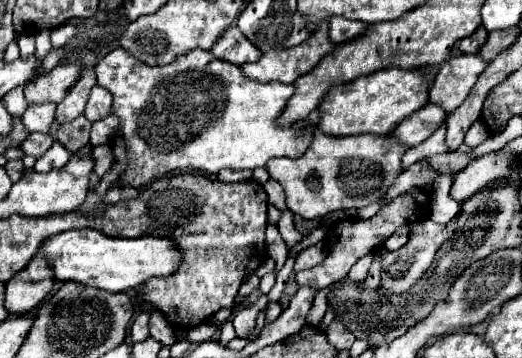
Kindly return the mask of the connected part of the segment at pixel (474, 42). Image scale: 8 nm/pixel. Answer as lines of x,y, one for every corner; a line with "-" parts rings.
480,25
480,27
472,33
472,37
466,37
466,39
458,41
458,43
456,43
456,47
458,47
462,53
476,53
476,51
484,45
486,37
488,37
488,31

